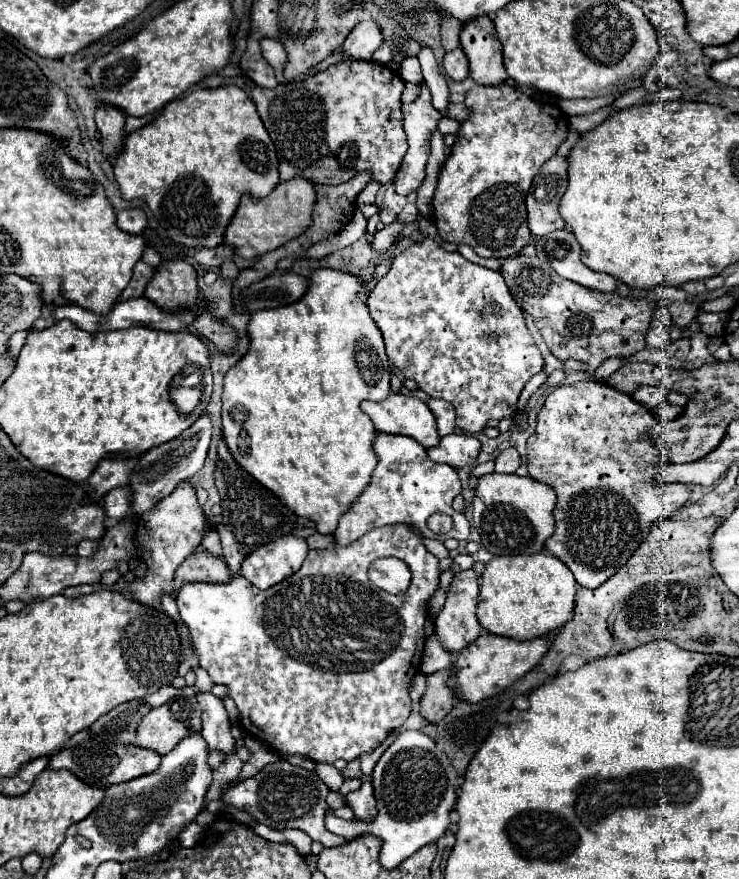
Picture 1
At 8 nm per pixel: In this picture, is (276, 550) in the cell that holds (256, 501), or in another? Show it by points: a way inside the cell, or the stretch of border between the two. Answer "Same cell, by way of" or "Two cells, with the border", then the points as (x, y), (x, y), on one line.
Two cells, with the border (240, 574), (243, 561), (255, 549), (261, 548), (263, 545), (277, 540), (283, 535), (291, 534)

